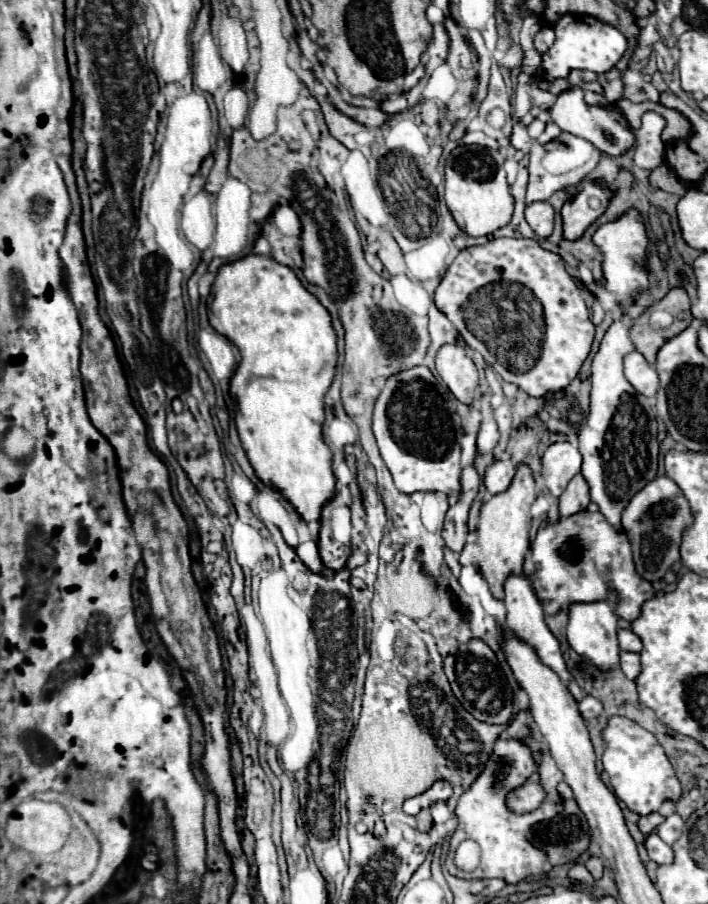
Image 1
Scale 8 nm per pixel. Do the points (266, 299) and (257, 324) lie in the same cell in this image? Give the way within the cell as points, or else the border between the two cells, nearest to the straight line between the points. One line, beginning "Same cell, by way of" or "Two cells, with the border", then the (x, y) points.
Same cell, by way of (266, 314)

